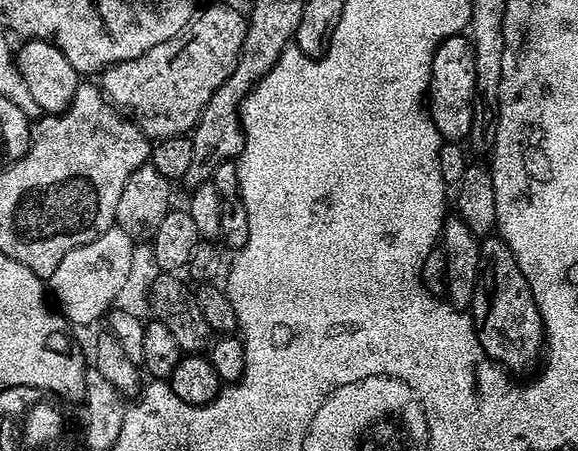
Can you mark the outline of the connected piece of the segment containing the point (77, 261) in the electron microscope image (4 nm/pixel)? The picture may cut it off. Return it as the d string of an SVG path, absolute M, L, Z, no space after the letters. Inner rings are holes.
M115 224L95 240L79 248L71 248L71 252L59 260L59 268L55 268L55 272L48 278L47 286L52 297L54 294L61 301L60 313L71 320L74 327L89 326L100 318L102 321L110 307L116 303L113 301L117 293L128 284L133 274L133 242L134 235ZM77 310L81 311L77 314Z

